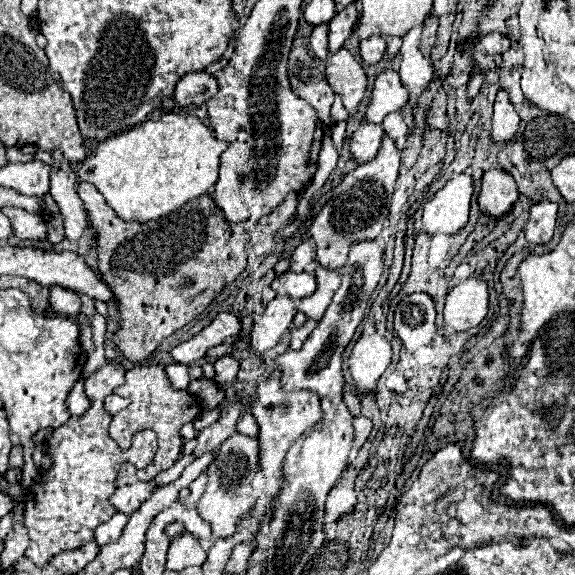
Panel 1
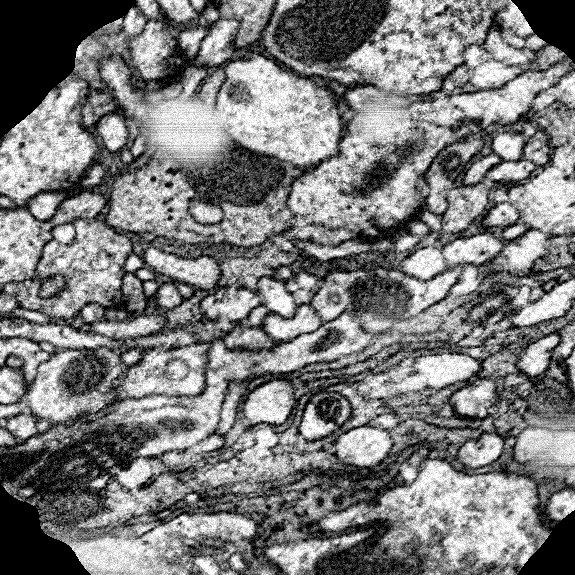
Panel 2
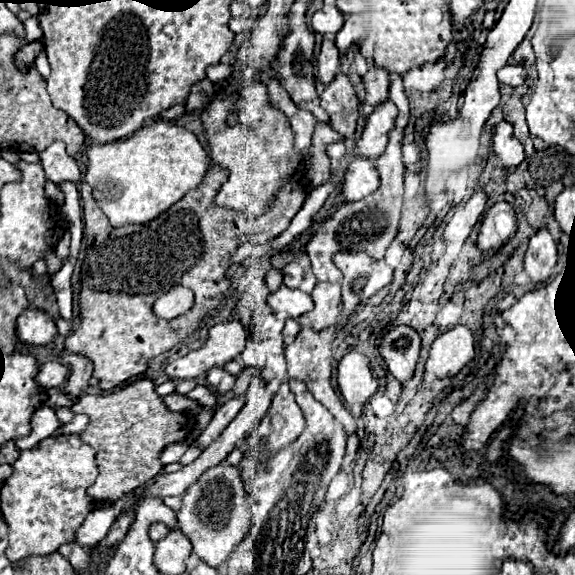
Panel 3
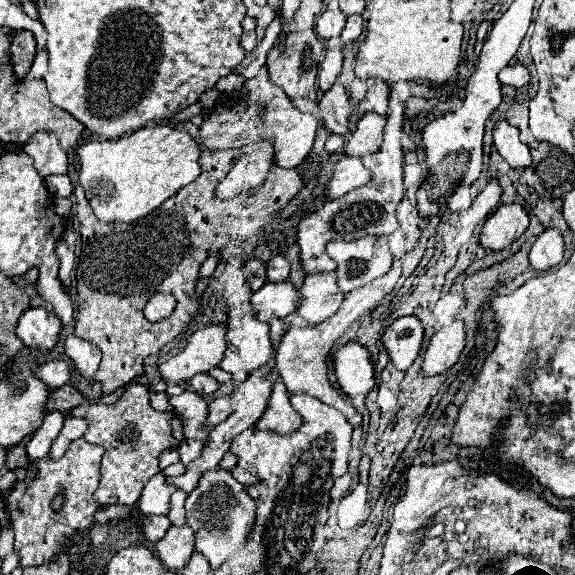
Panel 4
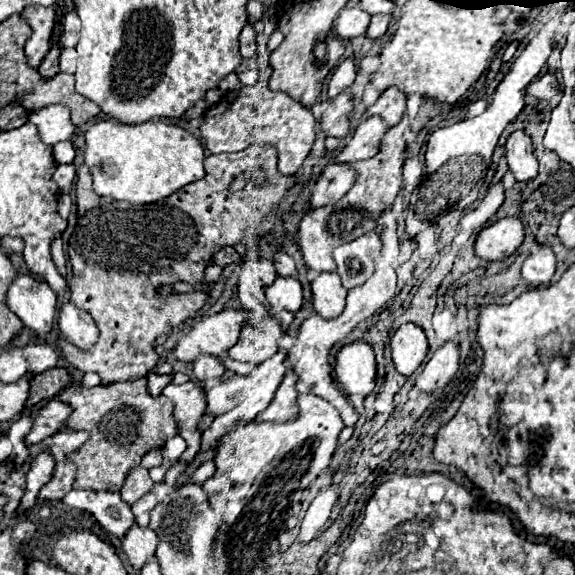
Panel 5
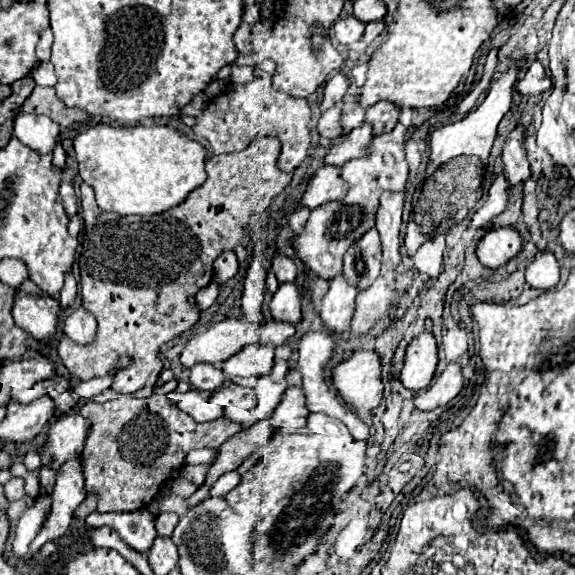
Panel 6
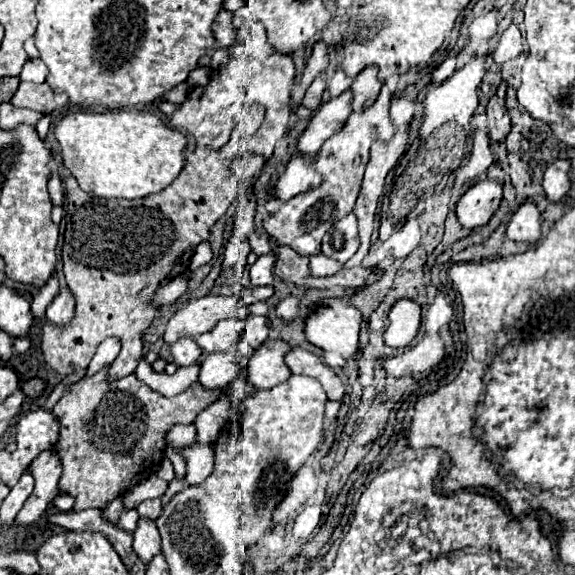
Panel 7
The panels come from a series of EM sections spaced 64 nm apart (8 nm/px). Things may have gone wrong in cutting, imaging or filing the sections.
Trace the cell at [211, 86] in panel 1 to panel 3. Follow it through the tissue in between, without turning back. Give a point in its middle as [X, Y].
[202, 94]

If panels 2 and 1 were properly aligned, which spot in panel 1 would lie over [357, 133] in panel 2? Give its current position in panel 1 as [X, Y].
[217, 116]

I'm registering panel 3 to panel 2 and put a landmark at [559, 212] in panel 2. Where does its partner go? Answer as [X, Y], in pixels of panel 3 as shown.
[413, 34]

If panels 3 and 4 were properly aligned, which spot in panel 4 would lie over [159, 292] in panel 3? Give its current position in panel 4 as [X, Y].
[148, 295]

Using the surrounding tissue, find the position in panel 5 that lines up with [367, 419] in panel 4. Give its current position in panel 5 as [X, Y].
[362, 421]

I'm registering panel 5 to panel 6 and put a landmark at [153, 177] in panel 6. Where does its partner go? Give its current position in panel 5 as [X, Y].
[149, 168]

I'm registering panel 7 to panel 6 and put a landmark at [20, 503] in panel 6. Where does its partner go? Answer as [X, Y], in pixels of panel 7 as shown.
[0, 491]

